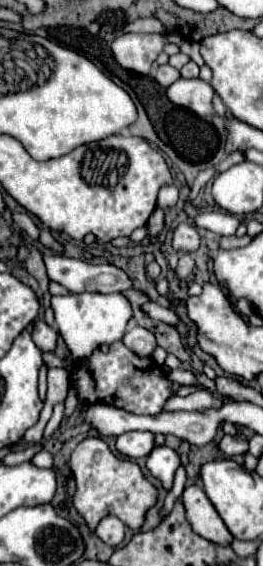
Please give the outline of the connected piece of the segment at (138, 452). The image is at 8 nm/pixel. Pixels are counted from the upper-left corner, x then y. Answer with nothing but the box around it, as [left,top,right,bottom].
[115,432,153,458]

